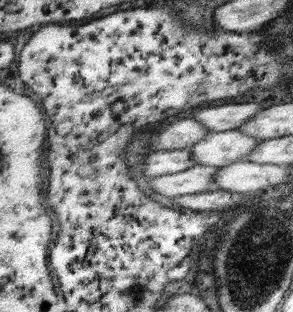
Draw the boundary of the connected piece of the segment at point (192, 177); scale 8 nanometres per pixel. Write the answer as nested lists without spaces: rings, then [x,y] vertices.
[[[194,165],[188,170],[176,172],[176,174],[157,176],[147,179],[147,181],[154,192],[173,199],[173,197],[219,189],[214,184],[218,169],[214,166]]]

